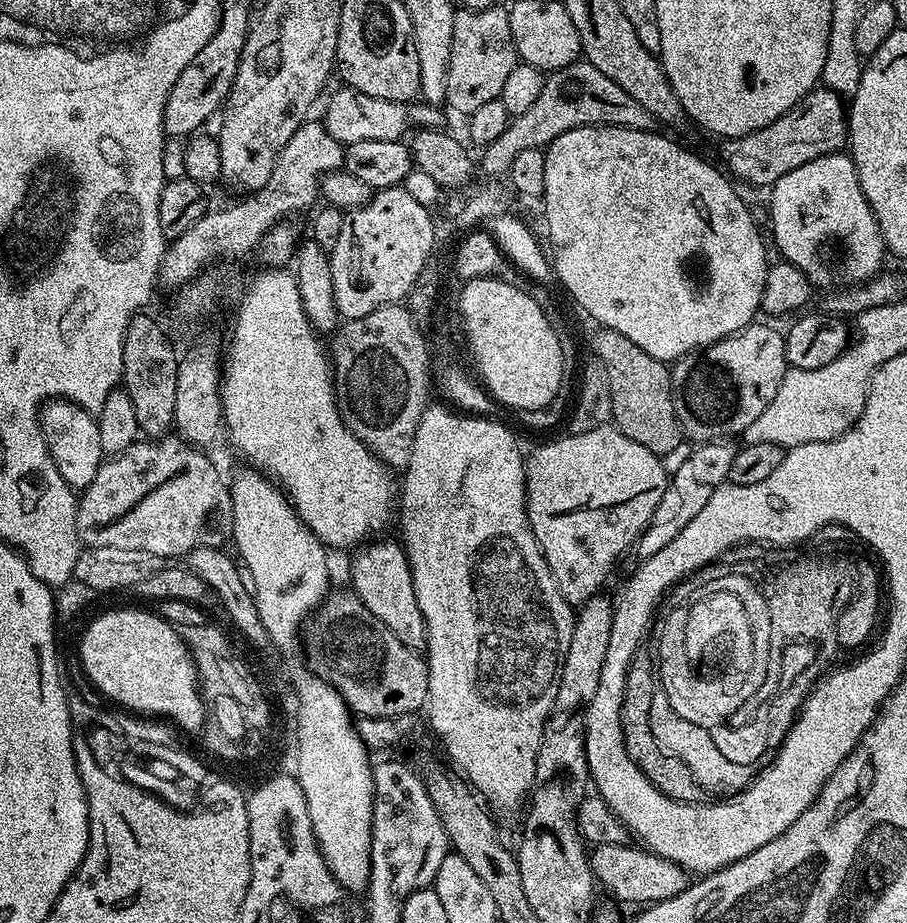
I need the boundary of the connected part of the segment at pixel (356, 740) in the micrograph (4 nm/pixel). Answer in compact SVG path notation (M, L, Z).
M300 672L296 676L296 684L300 684L302 698L302 722L298 730L299 743L302 745L296 753L296 781L302 786L302 794L306 798L306 810L310 810L310 826L314 826L316 842L320 845L320 853L326 866L334 874L334 878L345 892L363 893L368 887L370 878L370 854L372 853L372 803L374 802L374 786L372 785L373 761L368 761L370 750L362 742L356 732L353 713L342 697L327 679L315 672Z

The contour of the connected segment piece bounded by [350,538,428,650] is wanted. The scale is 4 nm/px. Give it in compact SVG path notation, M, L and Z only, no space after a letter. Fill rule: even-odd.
M384 538L373 539L355 553L351 591L356 593L366 610L370 610L370 614L374 614L374 618L378 618L378 622L382 622L382 626L393 632L403 644L417 650L423 649L428 642L426 622L422 610L418 610L418 598L414 596L408 555L404 552L403 543L380 539Z

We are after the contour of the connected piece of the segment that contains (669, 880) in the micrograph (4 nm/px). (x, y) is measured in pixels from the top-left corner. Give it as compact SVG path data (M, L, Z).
M631 843L597 844L591 849L592 874L599 887L601 884L610 895L624 904L640 904L639 906L669 900L688 888L690 876L682 866L649 852L643 846L632 847Z

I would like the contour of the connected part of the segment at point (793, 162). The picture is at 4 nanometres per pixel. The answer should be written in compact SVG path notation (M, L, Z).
M817 86L805 94L793 108L786 110L782 118L770 122L770 126L762 126L762 130L754 130L739 138L725 139L721 143L724 145L720 148L720 156L724 159L723 167L737 181L749 180L752 184L771 186L778 182L778 178L782 178L782 174L790 174L790 170L798 170L798 166L814 158L841 151L848 139L845 101L837 92Z

